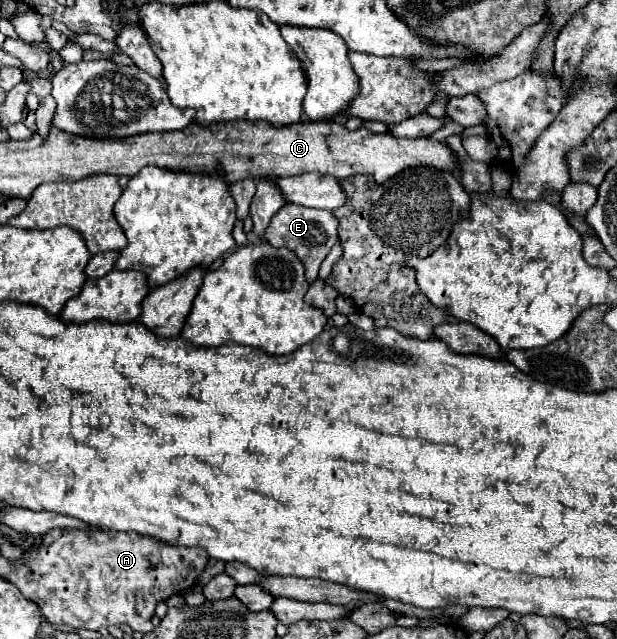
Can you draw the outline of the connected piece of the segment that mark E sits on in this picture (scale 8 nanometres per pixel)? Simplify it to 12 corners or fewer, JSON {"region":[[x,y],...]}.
{"region":[[284,205],[264,231],[274,247],[292,249],[312,283],[332,245],[332,211]]}

